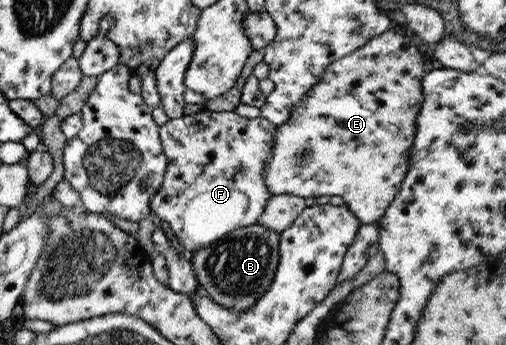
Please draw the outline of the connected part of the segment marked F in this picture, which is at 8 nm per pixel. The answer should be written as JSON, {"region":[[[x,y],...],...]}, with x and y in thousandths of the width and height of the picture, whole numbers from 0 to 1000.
{"region":[[[401,316],[389,330],[332,345],[314,365],[318,438],[330,458],[330,478],[316,545],[300,568],[300,620],[336,655],[344,687],[364,713],[362,733],[375,742],[383,725],[411,713],[419,699],[462,672],[468,661],[508,643],[536,562],[520,530],[520,499],[547,371],[522,342],[474,342],[457,325],[417,325]]]}

